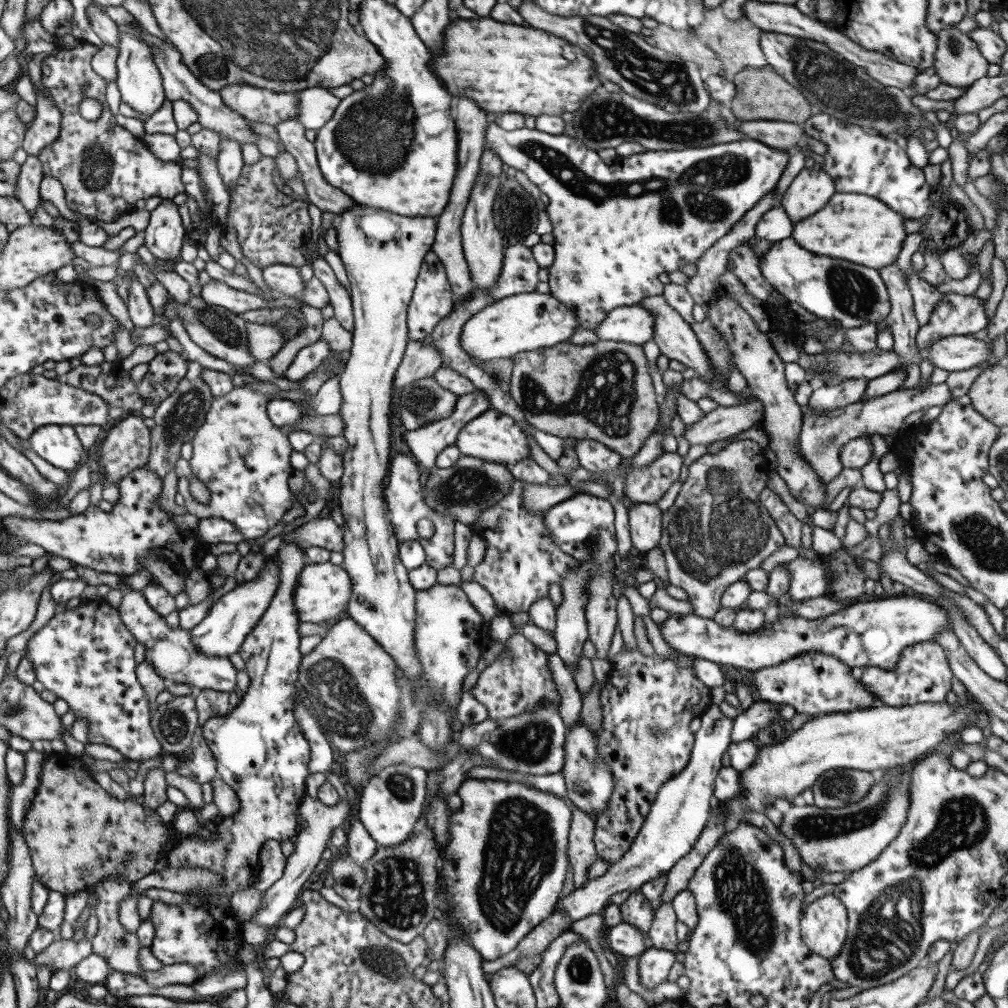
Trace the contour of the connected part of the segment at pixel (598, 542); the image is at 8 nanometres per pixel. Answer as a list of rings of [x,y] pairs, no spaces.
[[[579,493],[548,508],[543,515],[544,528],[561,553],[571,556],[577,562],[597,564],[611,568],[616,556],[613,509],[607,499],[588,493]]]

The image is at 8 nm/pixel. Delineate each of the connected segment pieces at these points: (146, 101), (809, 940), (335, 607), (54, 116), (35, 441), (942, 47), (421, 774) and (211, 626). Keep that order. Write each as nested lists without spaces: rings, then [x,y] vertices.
[[[118,27],[118,35],[120,36],[120,43],[116,54],[114,82],[119,89],[119,93],[121,93],[121,102],[129,105],[131,109],[141,113],[141,115],[151,117],[166,100],[159,70],[153,65],[150,50],[144,42],[139,42],[130,34],[127,34],[123,27]]]
[[[832,894],[823,895],[805,907],[799,926],[805,946],[830,962],[846,937],[846,908]]]
[[[329,562],[311,563],[301,568],[291,603],[300,622],[324,624],[327,620],[337,621],[341,614],[345,613],[349,598],[351,598],[351,581],[340,565],[335,566]]]
[[[35,91],[35,118],[25,129],[20,148],[29,156],[37,156],[45,146],[57,139],[59,122],[60,114],[51,98]]]
[[[69,425],[40,426],[33,430],[27,442],[45,462],[70,475],[87,456],[87,451]]]
[[[949,25],[938,30],[935,35],[933,67],[941,84],[967,88],[986,75],[988,63],[968,33],[960,32],[955,25]]]
[[[399,763],[382,768],[361,786],[357,820],[377,846],[395,846],[414,835],[426,795],[426,773],[423,767],[410,767],[408,764]]]
[[[269,557],[263,565],[263,570],[259,572],[257,580],[243,582],[214,601],[213,605],[208,608],[207,615],[190,630],[191,642],[204,655],[228,658],[233,652],[238,652],[245,637],[249,635],[255,623],[269,607],[275,591],[277,591],[277,562],[275,558]]]

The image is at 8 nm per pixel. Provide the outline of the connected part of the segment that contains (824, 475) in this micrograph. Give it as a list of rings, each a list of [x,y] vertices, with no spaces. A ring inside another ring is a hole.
[[[943,383],[930,384],[921,389],[902,389],[888,392],[875,398],[859,399],[843,408],[828,411],[814,411],[807,404],[802,409],[802,421],[798,434],[798,454],[813,469],[820,484],[826,486],[842,469],[840,463],[840,448],[849,440],[862,437],[864,434],[897,435],[901,422],[907,414],[918,410],[926,410],[930,406],[943,406],[951,399],[947,385]]]

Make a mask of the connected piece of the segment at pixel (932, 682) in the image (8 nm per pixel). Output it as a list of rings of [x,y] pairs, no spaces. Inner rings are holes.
[[[935,641],[918,642],[902,648],[894,669],[863,666],[857,672],[863,690],[871,692],[887,706],[945,702],[946,694],[951,691],[950,683],[953,678],[944,650]]]

